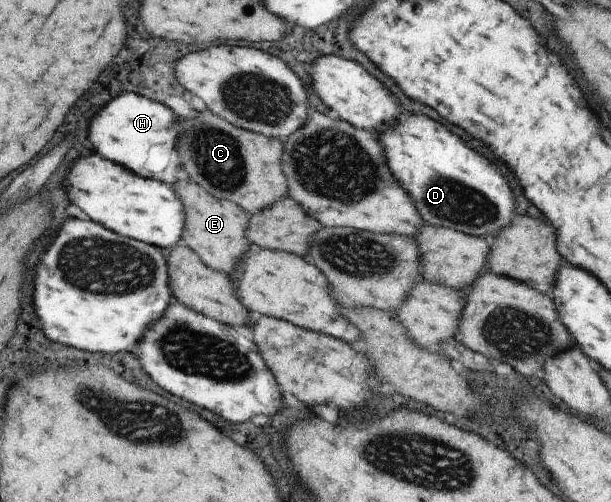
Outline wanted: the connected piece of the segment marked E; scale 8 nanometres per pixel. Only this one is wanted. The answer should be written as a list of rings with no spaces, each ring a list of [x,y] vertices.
[[[185,177],[170,183],[169,187],[176,193],[184,209],[184,229],[180,233],[180,243],[188,246],[206,267],[230,275],[250,244],[244,235],[249,214],[228,200],[210,195],[200,185]]]

